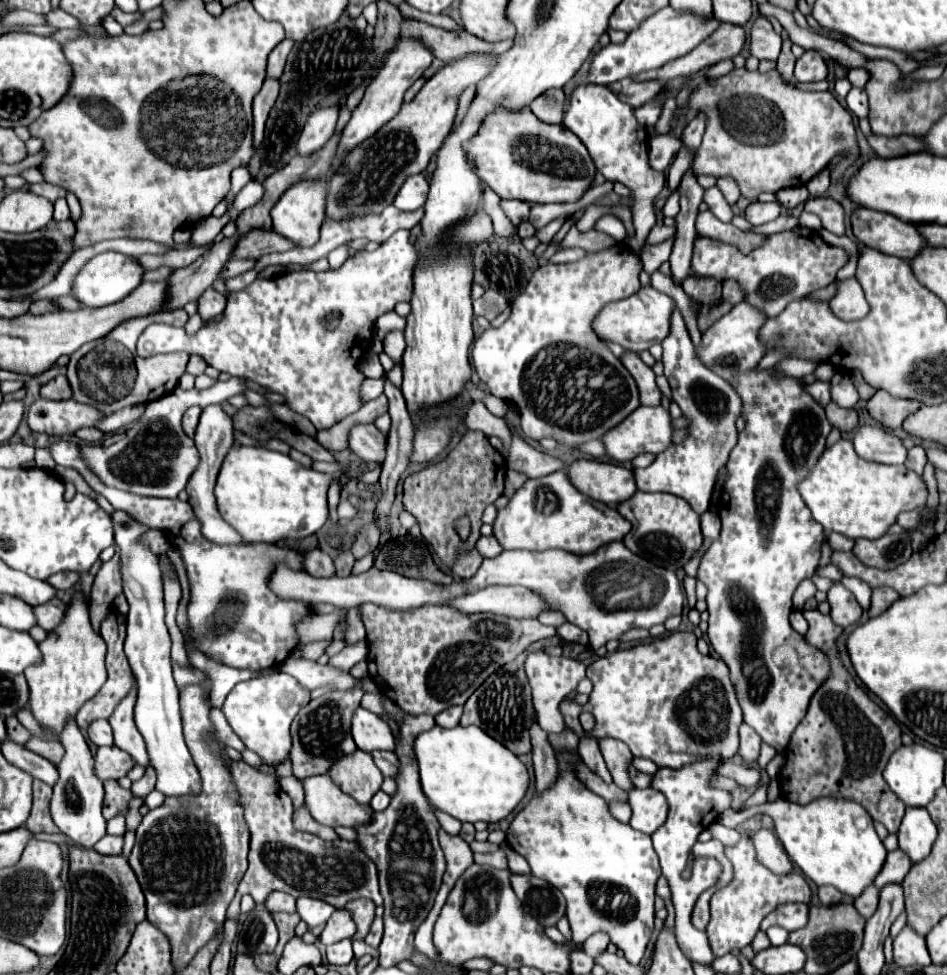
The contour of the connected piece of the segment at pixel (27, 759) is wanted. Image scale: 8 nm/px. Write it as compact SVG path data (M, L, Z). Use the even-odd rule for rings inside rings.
M5 740L3 742L1 752L3 752L3 756L5 756L5 760L9 764L25 770L33 778L39 778L39 780L43 780L49 786L55 786L55 782L59 780L57 768L49 760L45 760L43 756L37 756L35 752L27 750L27 748L11 742L11 740Z

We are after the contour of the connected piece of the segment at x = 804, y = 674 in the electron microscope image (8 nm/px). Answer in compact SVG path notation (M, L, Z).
M749 370L739 374L731 386L743 400L743 418L747 420L747 428L739 434L739 442L727 462L729 478L723 486L719 506L721 534L705 552L697 570L697 580L707 586L709 642L731 670L731 682L743 708L745 722L755 728L763 742L773 746L777 752L783 752L793 730L803 720L811 696L831 674L827 654L811 648L811 644L807 644L805 638L789 624L793 592L801 580L815 574L819 566L819 548L825 540L825 530L813 520L805 500L799 496L797 484L807 478L815 460L823 454L831 424L823 406L819 406L803 390L803 382L797 378L775 378L771 370Z

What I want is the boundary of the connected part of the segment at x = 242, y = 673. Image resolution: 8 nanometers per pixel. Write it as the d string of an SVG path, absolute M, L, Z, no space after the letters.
M193 650L193 654L189 656L189 662L199 668L209 680L211 680L211 704L215 708L223 706L225 696L231 692L231 688L243 680L253 678L257 672L249 672L249 670L233 670L229 666L223 666L211 658L207 658L205 654L197 654Z

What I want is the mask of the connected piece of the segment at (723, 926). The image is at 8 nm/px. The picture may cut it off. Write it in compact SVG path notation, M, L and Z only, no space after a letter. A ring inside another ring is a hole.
M743 832L743 838L737 846L725 848L725 854L734 867L734 878L728 885L719 888L711 898L711 922L707 926L707 938L711 944L711 952L715 952L717 958L725 956L733 948L741 948L749 944L753 936L759 932L761 920L779 904L785 904L785 902L807 904L811 900L809 884L805 882L801 874L793 870L791 874L777 876L755 860L751 836L753 836L751 832Z

